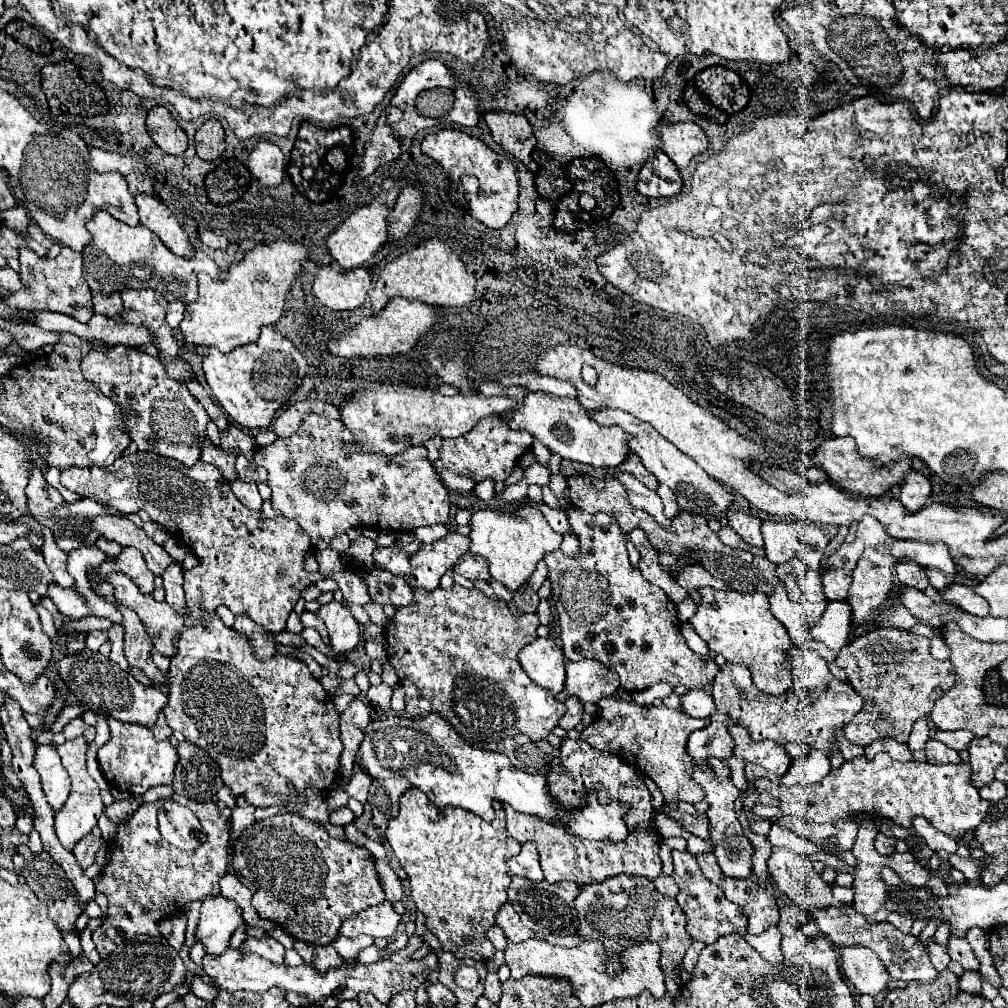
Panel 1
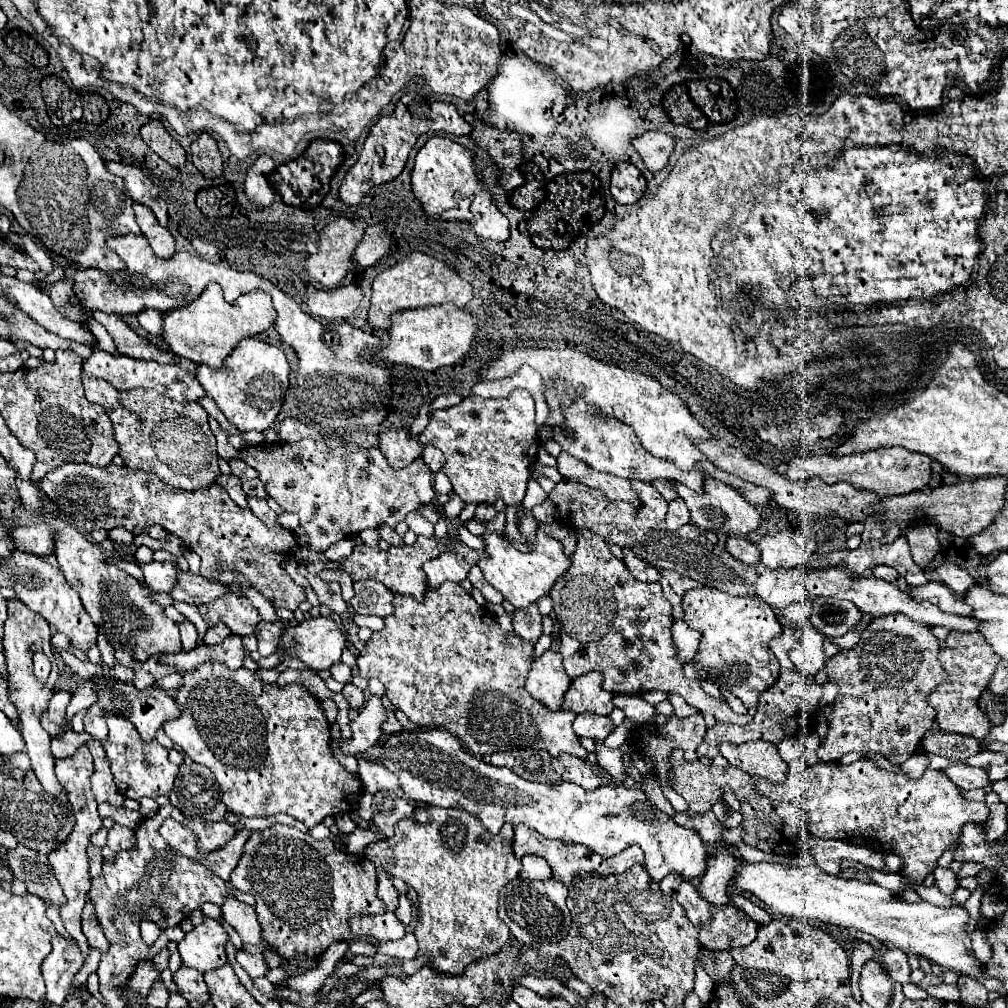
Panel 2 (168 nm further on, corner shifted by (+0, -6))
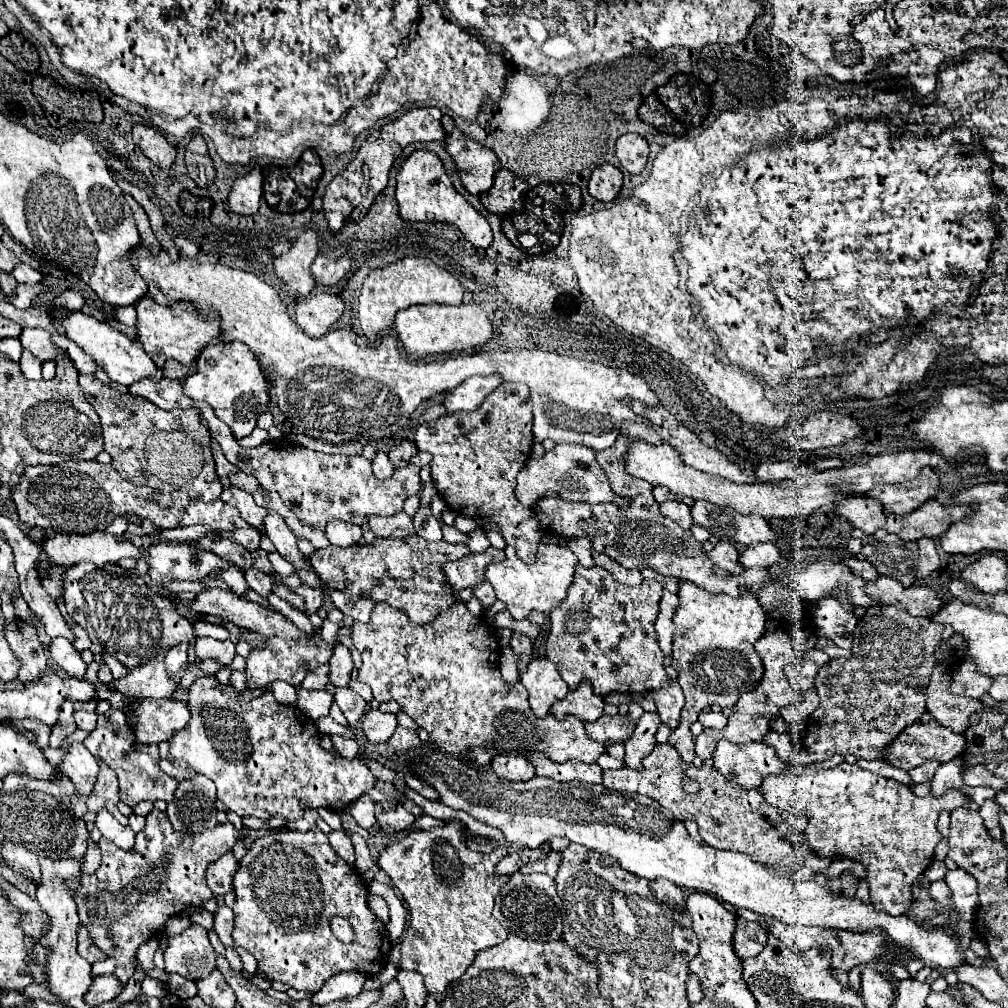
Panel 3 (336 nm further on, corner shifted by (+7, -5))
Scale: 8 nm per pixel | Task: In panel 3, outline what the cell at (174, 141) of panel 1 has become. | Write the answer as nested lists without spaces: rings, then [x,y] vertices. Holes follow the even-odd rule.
[[[136,124],[132,130],[136,146],[160,168],[170,168],[176,158],[176,150],[168,144],[168,140],[150,126]]]

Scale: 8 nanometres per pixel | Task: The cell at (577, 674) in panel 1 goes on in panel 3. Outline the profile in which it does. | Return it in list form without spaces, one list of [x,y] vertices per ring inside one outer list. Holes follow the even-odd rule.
[[[584,680],[576,690],[570,690],[564,700],[558,700],[552,706],[552,714],[562,718],[566,714],[574,714],[582,722],[594,722],[604,714],[604,700],[592,692],[592,684]]]

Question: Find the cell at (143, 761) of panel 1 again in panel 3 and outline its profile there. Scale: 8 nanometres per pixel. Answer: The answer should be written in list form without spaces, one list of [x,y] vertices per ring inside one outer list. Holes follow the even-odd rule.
[[[110,708],[106,714],[98,716],[98,726],[94,732],[88,734],[84,740],[84,746],[92,752],[98,754],[118,776],[118,786],[120,786],[120,800],[128,806],[136,806],[140,800],[164,800],[170,802],[174,796],[174,790],[178,786],[178,780],[162,772],[158,766],[160,754],[156,744],[136,744],[132,728],[128,724],[126,714],[120,708]]]

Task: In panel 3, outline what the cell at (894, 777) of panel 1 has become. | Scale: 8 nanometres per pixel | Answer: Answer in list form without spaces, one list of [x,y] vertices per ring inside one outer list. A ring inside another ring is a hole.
[[[842,762],[834,768],[788,764],[784,774],[766,776],[758,790],[762,792],[768,804],[790,812],[804,812],[808,816],[806,838],[814,852],[822,856],[846,856],[862,862],[866,866],[866,880],[870,886],[870,900],[874,908],[884,910],[892,916],[906,914],[908,906],[912,906],[912,882],[932,864],[934,846],[942,840],[942,834],[936,827],[938,814],[942,811],[951,812],[972,801],[970,797],[957,790],[949,790],[940,798],[936,798],[934,794],[920,798],[904,784],[876,776],[860,768],[858,764],[848,762]]]

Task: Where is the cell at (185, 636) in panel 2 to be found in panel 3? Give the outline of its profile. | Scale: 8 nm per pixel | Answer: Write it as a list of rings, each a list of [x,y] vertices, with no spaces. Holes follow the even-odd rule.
[[[178,644],[178,646],[168,650],[164,664],[166,664],[166,670],[170,674],[176,674],[186,664],[186,660],[188,660],[188,644]]]

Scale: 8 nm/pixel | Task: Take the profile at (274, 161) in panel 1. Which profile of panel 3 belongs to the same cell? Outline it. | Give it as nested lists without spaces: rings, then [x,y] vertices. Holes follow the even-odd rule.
[[[256,164],[248,174],[238,178],[230,190],[228,204],[236,214],[256,214],[262,198],[262,166]]]

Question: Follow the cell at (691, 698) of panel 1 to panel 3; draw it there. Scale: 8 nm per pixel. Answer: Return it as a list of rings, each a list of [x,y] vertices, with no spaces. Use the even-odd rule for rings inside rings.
[[[672,682],[668,688],[660,688],[652,692],[652,698],[658,706],[660,720],[670,728],[676,728],[680,722],[680,710],[684,706],[684,694],[678,682]]]

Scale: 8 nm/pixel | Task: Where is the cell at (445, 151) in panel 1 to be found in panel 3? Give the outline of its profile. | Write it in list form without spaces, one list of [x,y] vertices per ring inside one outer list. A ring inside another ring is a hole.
[[[416,150],[412,156],[402,164],[396,176],[396,200],[400,204],[400,216],[412,222],[428,222],[434,214],[436,222],[448,222],[460,228],[466,240],[470,240],[478,248],[488,248],[492,244],[492,228],[484,216],[460,194],[454,190],[442,160],[430,150]]]

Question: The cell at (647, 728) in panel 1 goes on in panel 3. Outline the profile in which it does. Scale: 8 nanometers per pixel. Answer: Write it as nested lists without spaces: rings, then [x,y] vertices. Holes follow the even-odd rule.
[[[680,582],[678,590],[678,608],[674,614],[674,662],[672,666],[678,672],[678,684],[684,690],[686,704],[682,708],[682,720],[676,730],[670,734],[670,744],[680,752],[680,756],[690,762],[694,758],[694,736],[690,732],[692,722],[696,722],[698,712],[708,702],[708,686],[716,684],[716,696],[720,698],[720,688],[724,686],[726,706],[736,706],[740,694],[750,692],[760,684],[764,674],[762,658],[754,650],[754,642],[766,634],[766,612],[760,610],[758,598],[740,588],[738,598],[730,598],[726,594],[712,594],[702,590],[692,582]]]

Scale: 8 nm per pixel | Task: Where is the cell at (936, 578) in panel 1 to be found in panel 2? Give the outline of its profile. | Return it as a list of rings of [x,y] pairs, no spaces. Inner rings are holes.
[[[899,535],[893,543],[887,545],[875,539],[867,543],[863,541],[859,549],[849,551],[849,557],[845,559],[845,569],[855,575],[861,575],[877,565],[893,567],[909,585],[923,585],[929,581],[927,575],[919,569],[919,565],[915,565],[905,535]]]

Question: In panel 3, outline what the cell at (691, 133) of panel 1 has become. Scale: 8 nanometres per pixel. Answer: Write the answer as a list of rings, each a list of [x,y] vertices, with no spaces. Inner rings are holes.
[[[624,134],[616,142],[616,156],[630,174],[640,174],[646,168],[650,146],[640,134]]]

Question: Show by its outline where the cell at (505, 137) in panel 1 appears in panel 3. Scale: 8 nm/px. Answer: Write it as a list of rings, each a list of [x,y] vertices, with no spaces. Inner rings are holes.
[[[444,116],[442,126],[448,132],[446,150],[452,154],[458,166],[464,188],[470,194],[488,192],[488,188],[492,188],[492,176],[496,176],[496,172],[500,170],[496,152],[484,148],[484,144],[472,140],[470,136],[464,136],[464,132],[456,128],[452,116]]]

